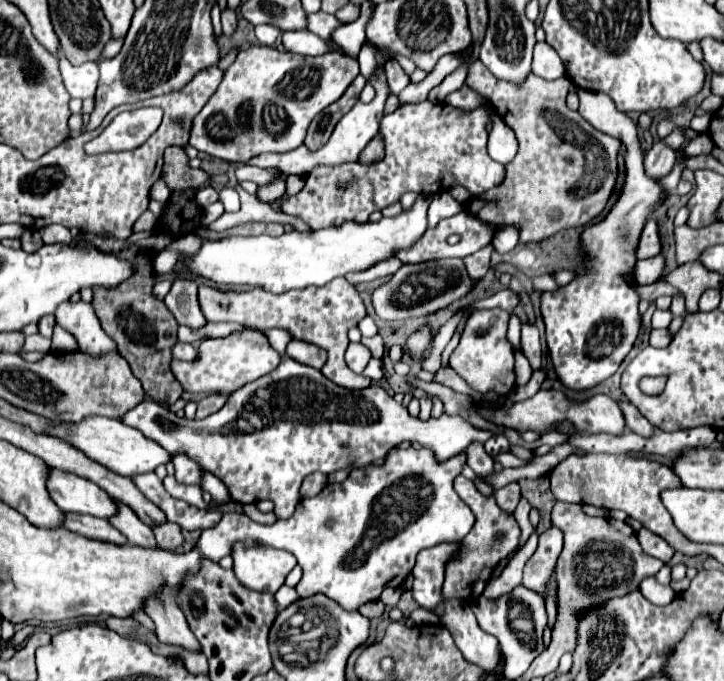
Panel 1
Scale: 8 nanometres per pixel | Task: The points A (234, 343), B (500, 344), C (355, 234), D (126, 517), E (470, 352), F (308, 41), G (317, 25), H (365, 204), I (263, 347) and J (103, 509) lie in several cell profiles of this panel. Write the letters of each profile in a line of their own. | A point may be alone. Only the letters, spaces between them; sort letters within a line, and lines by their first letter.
A I
B E
C
D
F
G
H
J

